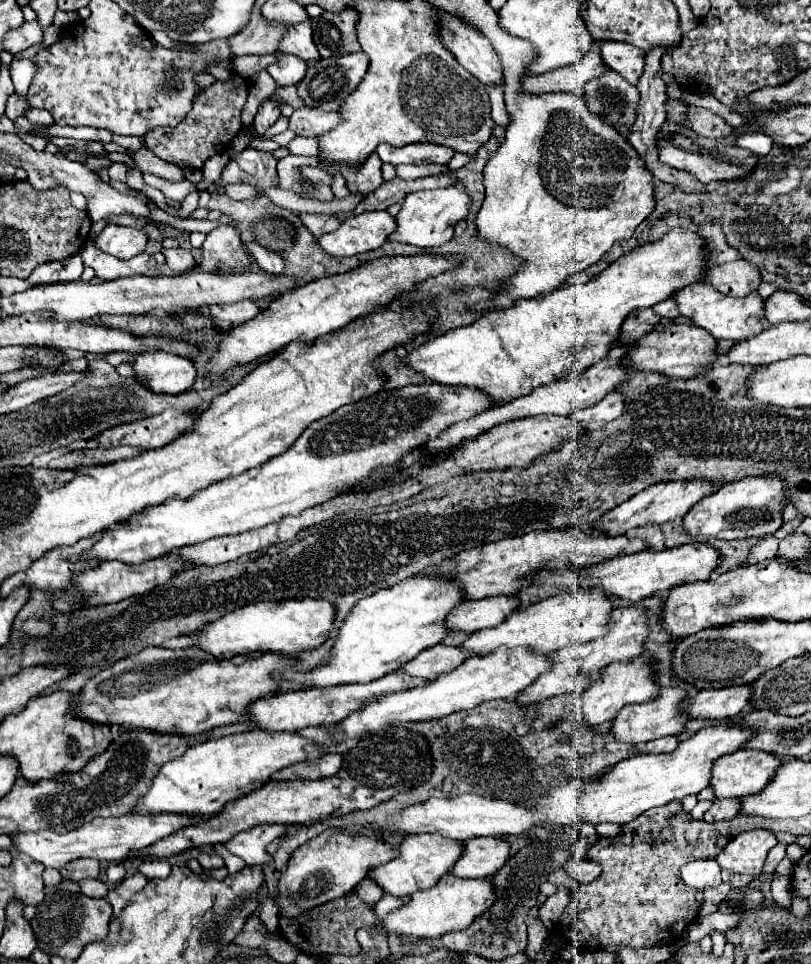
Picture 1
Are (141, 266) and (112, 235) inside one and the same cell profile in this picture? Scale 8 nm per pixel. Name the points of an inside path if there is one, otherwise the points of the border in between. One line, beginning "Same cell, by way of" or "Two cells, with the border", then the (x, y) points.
Two cells, with the border (90, 241), (99, 250), (115, 256), (115, 258), (121, 258), (121, 260), (130, 260), (137, 256), (137, 254), (145, 252)

